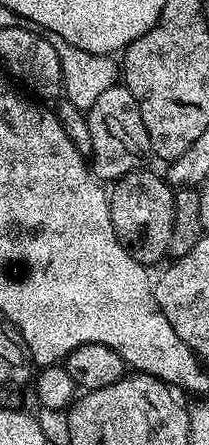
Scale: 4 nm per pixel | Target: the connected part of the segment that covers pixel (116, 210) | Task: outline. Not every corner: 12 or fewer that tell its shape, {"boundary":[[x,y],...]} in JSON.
{"boundary":[[150,169],[107,195],[111,231],[135,262],[170,254],[174,188]]}

